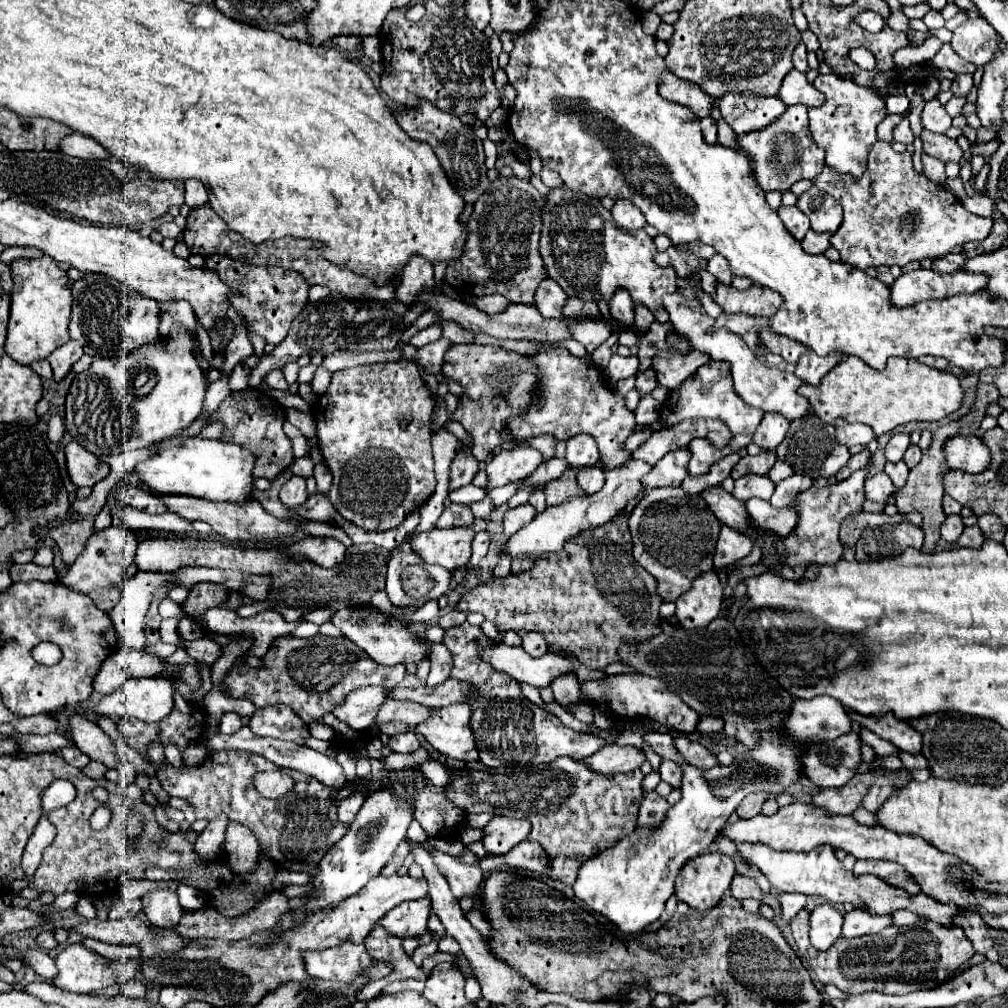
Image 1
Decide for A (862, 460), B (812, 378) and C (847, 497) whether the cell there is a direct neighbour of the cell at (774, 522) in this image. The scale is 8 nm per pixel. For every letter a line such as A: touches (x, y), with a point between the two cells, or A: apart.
A: apart
B: apart
C: touches (795, 525)

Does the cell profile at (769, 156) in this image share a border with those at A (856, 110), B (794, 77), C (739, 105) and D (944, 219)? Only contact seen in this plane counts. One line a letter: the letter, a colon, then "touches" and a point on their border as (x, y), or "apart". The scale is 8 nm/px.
A: touches (813, 138)
B: touches (798, 104)
C: touches (764, 126)
D: touches (820, 172)

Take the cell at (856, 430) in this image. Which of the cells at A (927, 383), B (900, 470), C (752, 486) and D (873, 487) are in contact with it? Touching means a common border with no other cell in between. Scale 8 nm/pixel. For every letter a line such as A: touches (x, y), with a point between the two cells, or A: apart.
A: touches (856, 421)
B: apart
C: apart
D: apart

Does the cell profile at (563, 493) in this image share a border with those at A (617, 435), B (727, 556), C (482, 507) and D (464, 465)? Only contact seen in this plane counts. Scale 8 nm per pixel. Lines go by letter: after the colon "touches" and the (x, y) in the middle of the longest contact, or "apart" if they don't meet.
A: apart
B: apart
C: apart
D: apart

